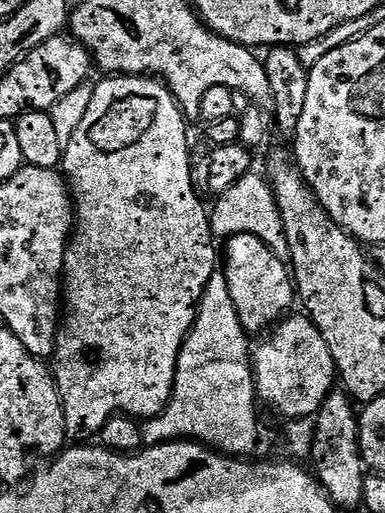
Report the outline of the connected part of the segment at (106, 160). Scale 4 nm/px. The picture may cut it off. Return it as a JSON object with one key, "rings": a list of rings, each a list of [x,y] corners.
{"rings":[[[112,76],[93,88],[93,97],[87,101],[87,114],[83,114],[83,122],[79,122],[75,134],[64,145],[63,175],[75,209],[75,231],[65,250],[63,315],[55,332],[57,349],[53,352],[51,371],[57,381],[65,415],[65,430],[70,437],[100,433],[106,422],[118,414],[148,422],[160,416],[173,397],[175,370],[181,347],[193,328],[197,306],[201,302],[207,282],[219,268],[219,248],[217,252],[211,239],[211,216],[207,208],[201,205],[201,200],[193,189],[193,172],[189,169],[189,140],[185,137],[185,124],[186,117],[181,115],[176,100],[160,79]]]}

